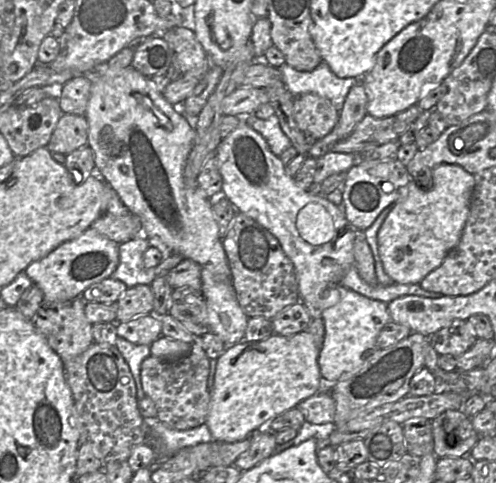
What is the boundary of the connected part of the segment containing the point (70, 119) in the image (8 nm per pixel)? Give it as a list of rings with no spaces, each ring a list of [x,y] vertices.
[[[62,114],[47,149],[68,155],[71,152],[88,145],[88,121],[85,116]]]

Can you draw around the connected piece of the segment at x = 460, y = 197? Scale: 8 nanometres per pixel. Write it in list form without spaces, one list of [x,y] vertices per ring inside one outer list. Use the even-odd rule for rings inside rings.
[[[440,164],[432,170],[432,188],[425,189],[411,179],[395,203],[378,235],[378,251],[385,273],[399,284],[419,284],[431,271],[438,268],[459,243],[467,222],[475,187],[475,177],[456,164]]]

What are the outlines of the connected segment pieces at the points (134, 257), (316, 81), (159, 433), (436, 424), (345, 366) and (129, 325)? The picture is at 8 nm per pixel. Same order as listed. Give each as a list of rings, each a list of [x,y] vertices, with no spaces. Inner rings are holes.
[[[147,238],[131,239],[119,244],[119,263],[110,277],[123,282],[127,288],[151,285],[155,278],[167,275],[184,259],[180,254],[170,254],[156,267],[146,268],[143,264],[143,254],[147,248],[149,248]]]
[[[325,62],[312,71],[298,71],[286,63],[278,69],[286,88],[295,97],[316,94],[331,101],[338,111],[341,111],[350,89],[362,81],[362,78],[337,77]]]
[[[157,417],[146,418],[144,423],[157,458],[155,465],[172,458],[184,447],[215,441],[205,423],[187,430],[172,429]]]
[[[447,410],[432,419],[433,453],[438,458],[469,455],[480,439],[471,417],[459,410]]]
[[[341,284],[334,289],[338,294],[337,302],[322,313],[325,336],[318,365],[325,384],[335,384],[349,372],[359,370],[365,360],[378,349],[377,337],[382,328],[391,321],[388,304],[367,298]]]
[[[143,315],[116,324],[116,334],[135,345],[151,345],[161,336],[162,323],[156,315]]]

